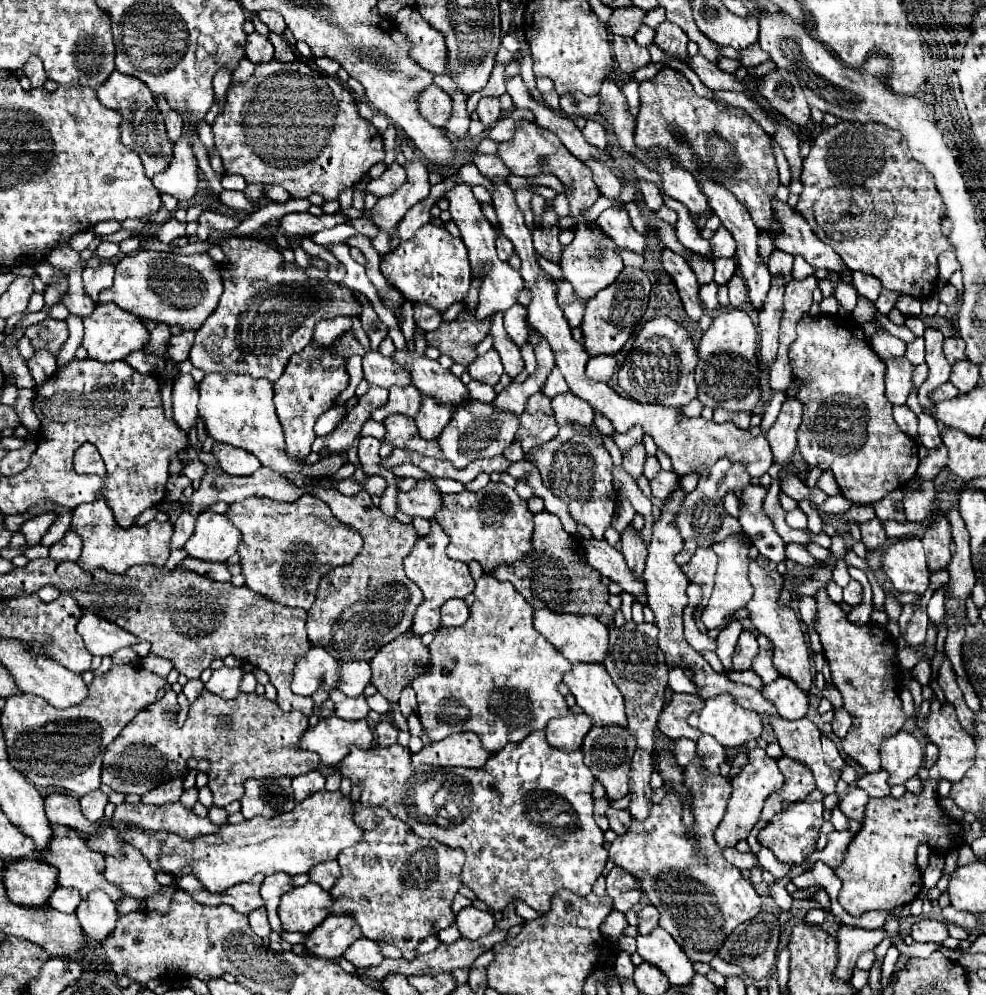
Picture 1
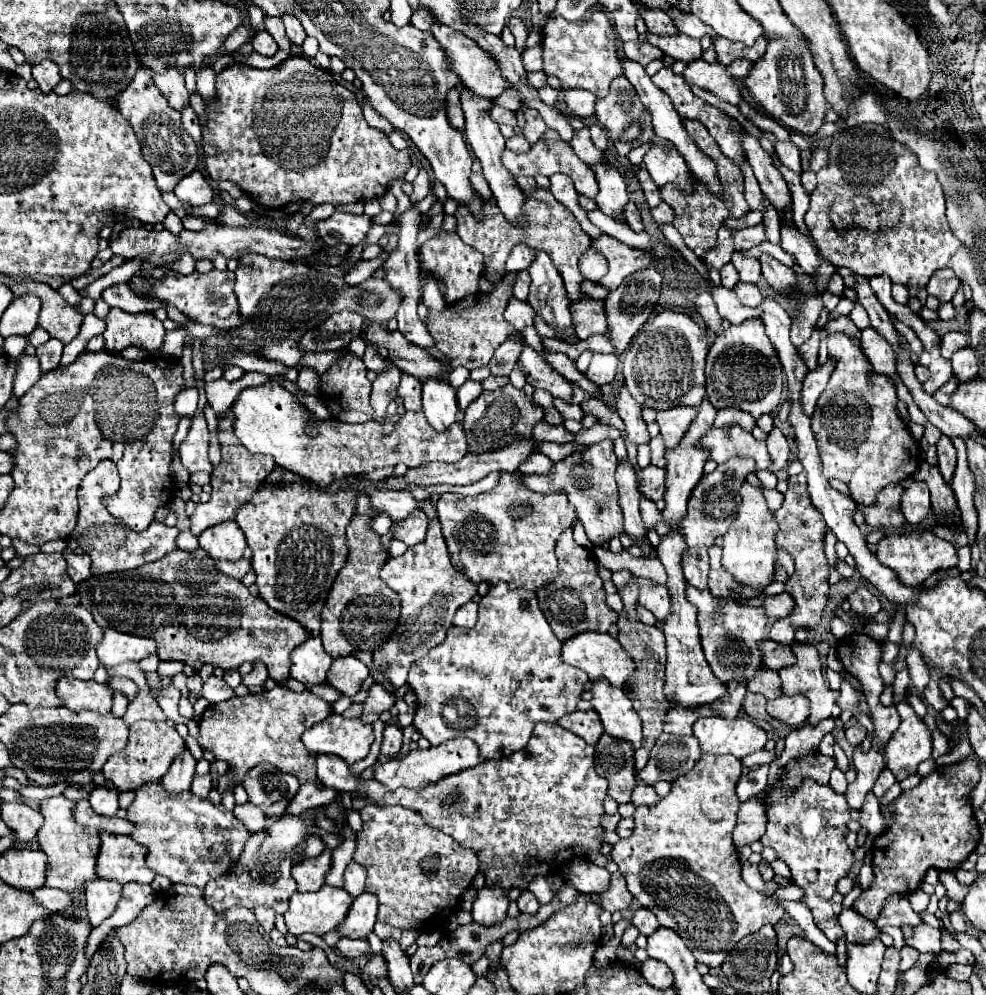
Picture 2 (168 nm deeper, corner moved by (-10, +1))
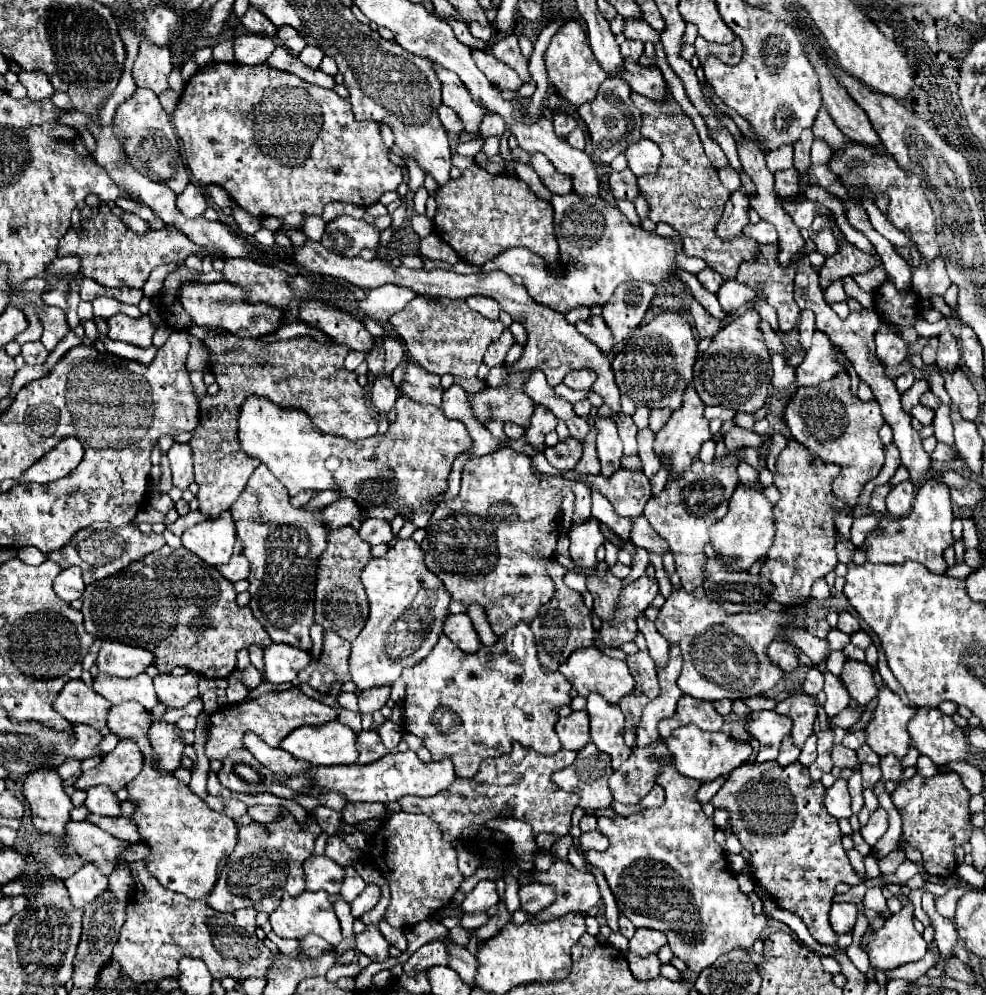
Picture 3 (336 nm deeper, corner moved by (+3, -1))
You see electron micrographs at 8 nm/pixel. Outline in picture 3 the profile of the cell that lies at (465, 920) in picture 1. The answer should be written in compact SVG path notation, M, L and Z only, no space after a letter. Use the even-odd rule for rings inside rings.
M484 879L466 895L466 899L462 901L460 907L464 909L464 913L486 913L498 901L500 899L496 893L496 883Z

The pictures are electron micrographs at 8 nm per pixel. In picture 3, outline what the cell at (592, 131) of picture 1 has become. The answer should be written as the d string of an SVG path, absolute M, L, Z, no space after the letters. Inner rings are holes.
M576 127L570 135L568 135L568 139L566 139L574 149L584 149L584 145L586 145L586 135L584 135L584 131L580 129L580 127Z

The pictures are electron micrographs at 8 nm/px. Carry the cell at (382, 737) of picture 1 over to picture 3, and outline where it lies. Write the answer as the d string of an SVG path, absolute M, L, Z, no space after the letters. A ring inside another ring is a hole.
M370 729L370 731L360 731L358 733L358 741L356 741L356 747L360 751L360 757L358 757L358 763L360 765L368 765L368 763L374 763L378 759L382 759L388 749L384 747L380 735Z

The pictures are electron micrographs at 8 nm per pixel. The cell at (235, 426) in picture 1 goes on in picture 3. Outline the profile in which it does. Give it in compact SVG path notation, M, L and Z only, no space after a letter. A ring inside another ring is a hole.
M408 395L398 397L396 421L388 427L388 431L382 435L376 433L364 441L348 441L346 437L320 433L316 425L312 425L312 419L306 413L300 413L300 409L280 409L280 405L272 405L266 397L246 397L238 413L238 441L248 457L256 457L272 469L292 497L308 489L340 489L342 497L358 501L368 517L392 521L396 513L402 513L408 519L412 519L414 513L416 527L428 525L436 507L436 503L430 503L430 497L446 491L454 457L472 447L472 439L464 423L444 417L444 413L432 405L416 405Z

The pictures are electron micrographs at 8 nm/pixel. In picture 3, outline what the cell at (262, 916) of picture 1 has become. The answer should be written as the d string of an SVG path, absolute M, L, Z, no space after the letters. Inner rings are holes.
M244 907L244 909L240 909L240 911L236 911L234 913L234 917L236 917L236 925L240 925L240 927L244 927L248 933L254 933L254 929L256 929L256 909L250 909L250 907Z

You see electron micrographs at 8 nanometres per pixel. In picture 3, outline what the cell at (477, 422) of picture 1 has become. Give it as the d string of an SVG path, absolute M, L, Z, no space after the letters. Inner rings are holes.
M512 373L508 385L486 387L480 393L468 393L474 417L478 417L480 423L496 419L504 423L510 421L526 429L534 411L534 401L524 395L522 383L524 373Z

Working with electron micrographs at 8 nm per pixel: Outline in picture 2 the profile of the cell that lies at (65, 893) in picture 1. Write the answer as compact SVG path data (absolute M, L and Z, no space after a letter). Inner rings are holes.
M39 887L31 893L39 905L43 905L49 911L63 913L71 905L71 895L67 891L57 891L49 887Z

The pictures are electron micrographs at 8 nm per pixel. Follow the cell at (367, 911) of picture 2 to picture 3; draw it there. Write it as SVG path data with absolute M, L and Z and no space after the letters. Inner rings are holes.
M368 885L368 887L350 903L350 909L352 909L354 919L358 919L362 913L374 909L374 905L378 903L378 897L380 897L380 889L378 889L376 885Z

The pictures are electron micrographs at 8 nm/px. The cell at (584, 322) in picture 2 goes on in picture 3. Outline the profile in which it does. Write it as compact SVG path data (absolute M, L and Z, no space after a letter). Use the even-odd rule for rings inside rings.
M592 315L588 321L580 321L576 323L576 329L588 337L592 343L596 343L604 353L608 353L614 345L612 341L612 333L608 329L608 325L604 325L604 319L598 315Z

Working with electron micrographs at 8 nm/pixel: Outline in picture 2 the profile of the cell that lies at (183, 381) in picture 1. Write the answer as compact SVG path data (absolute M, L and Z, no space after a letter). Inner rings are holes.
M197 411L197 415L191 419L191 429L189 429L187 437L179 445L179 455L181 455L183 467L189 473L197 473L197 471L211 473L213 465L207 457L207 451L209 451L209 431L207 431L203 413Z

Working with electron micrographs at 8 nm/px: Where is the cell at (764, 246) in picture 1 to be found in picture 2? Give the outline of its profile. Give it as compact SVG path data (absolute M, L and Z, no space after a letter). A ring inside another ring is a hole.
M745 161L741 163L741 173L745 177L745 201L749 203L749 209L763 211L763 195L761 195L759 183L757 183L751 167Z

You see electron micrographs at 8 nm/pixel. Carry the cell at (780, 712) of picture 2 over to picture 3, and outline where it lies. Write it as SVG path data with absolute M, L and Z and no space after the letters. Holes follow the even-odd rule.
M752 711L748 731L760 743L756 763L776 759L780 741L786 735L790 735L790 729L792 729L790 717L778 717L776 711Z

